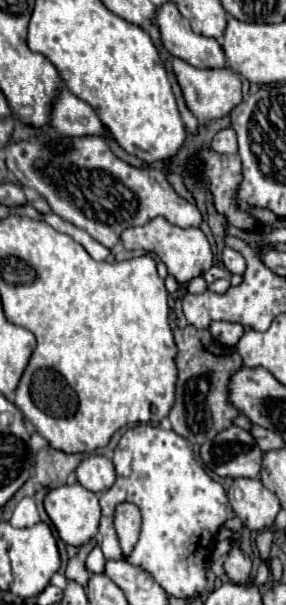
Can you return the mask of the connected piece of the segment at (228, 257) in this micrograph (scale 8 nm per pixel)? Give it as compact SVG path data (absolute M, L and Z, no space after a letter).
M225 247L225 249L223 249L223 265L225 265L231 273L239 273L239 275L245 273L245 257L243 257L239 251L231 249L231 247Z

